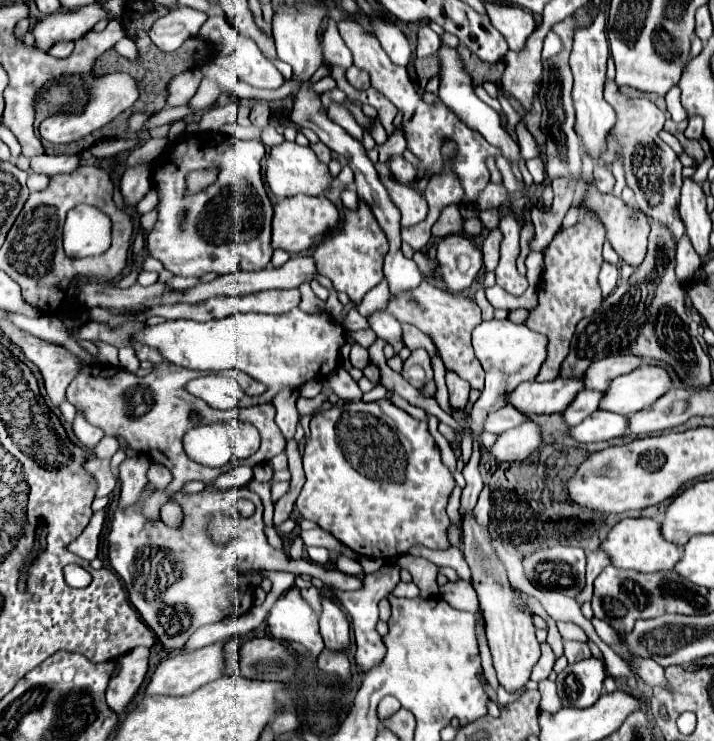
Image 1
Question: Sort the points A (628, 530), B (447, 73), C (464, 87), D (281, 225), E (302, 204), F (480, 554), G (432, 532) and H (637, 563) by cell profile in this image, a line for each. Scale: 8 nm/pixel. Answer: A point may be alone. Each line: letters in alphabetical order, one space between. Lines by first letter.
A H
B C
D E
F
G

